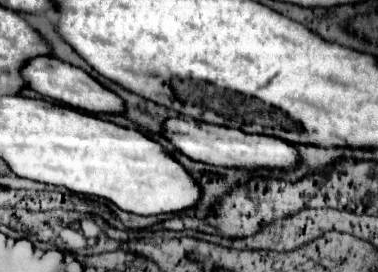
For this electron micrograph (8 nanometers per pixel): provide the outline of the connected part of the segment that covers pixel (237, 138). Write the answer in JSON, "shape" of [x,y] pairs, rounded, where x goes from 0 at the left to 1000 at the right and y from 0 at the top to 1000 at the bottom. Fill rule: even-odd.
{"shape":[[[444,430],[429,452],[429,504],[492,577],[550,599],[550,607],[577,607],[577,614],[772,621],[788,592],[788,563],[746,511],[709,504],[709,496],[677,496],[677,489],[646,489],[635,474],[561,460],[561,452],[487,438],[487,430]]]}

